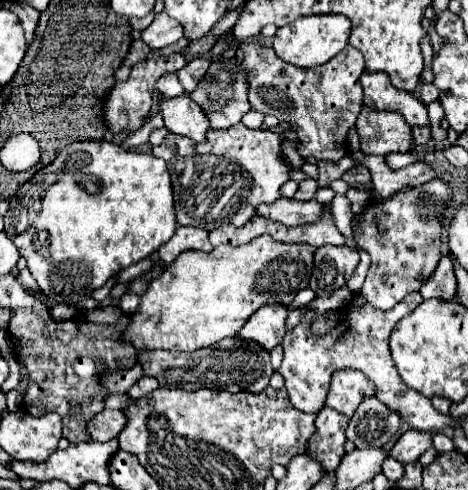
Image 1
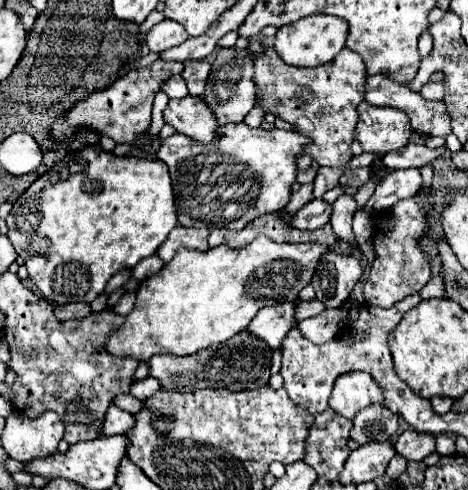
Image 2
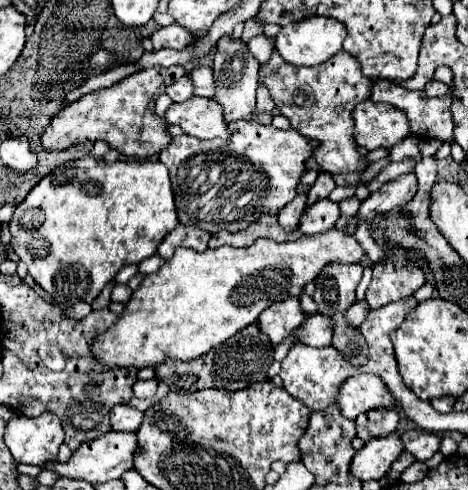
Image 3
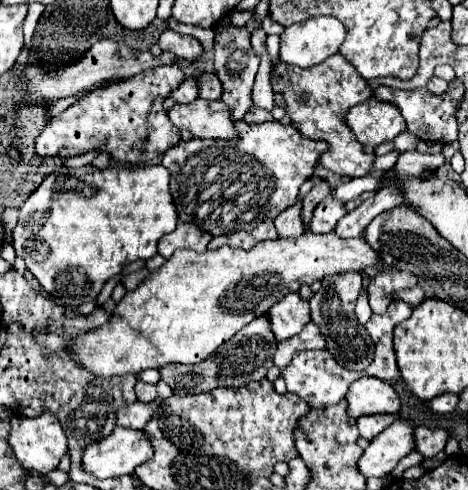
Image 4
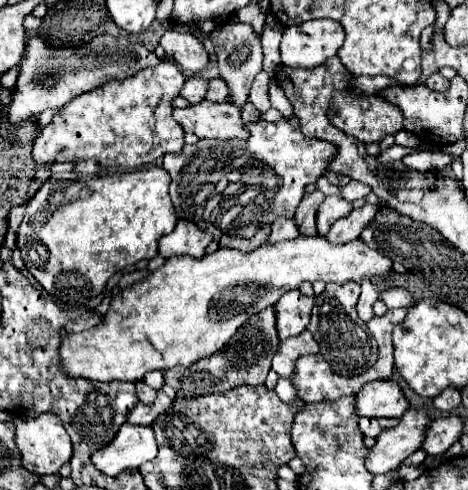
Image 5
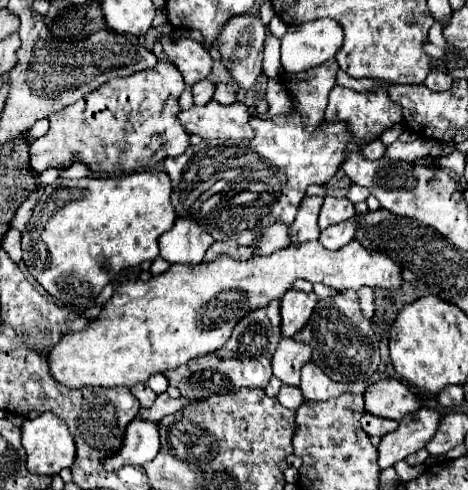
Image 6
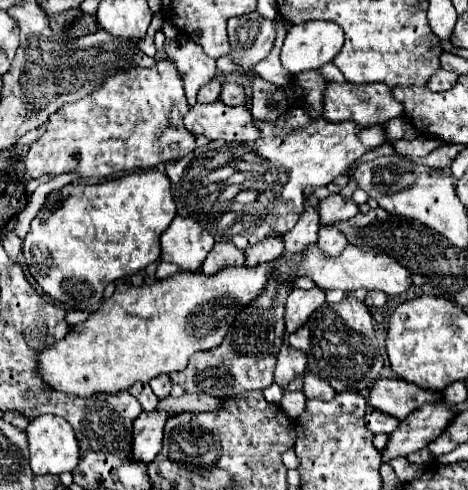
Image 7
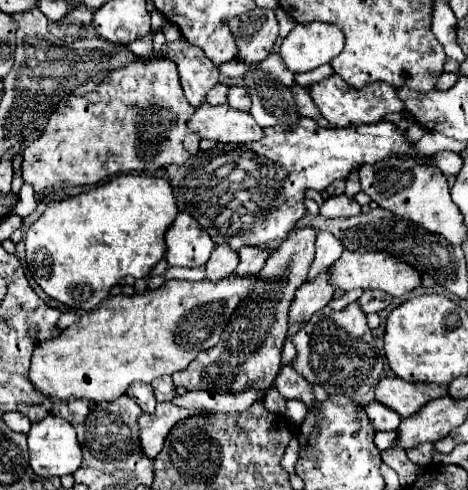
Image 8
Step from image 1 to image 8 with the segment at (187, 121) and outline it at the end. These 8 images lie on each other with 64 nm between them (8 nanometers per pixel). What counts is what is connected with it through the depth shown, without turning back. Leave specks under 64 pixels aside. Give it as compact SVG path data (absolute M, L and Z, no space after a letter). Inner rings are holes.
M202 104L188 120L188 128L200 138L216 142L254 142L264 136L250 112L234 110L228 104Z

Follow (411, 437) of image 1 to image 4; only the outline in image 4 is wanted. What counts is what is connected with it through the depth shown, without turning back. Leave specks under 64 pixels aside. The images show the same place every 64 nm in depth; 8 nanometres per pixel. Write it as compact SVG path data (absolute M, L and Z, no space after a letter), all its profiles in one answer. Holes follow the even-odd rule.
M416 426L416 430L414 430L414 448L424 458L434 458L438 452L442 452L448 438L450 438L450 434L442 428Z

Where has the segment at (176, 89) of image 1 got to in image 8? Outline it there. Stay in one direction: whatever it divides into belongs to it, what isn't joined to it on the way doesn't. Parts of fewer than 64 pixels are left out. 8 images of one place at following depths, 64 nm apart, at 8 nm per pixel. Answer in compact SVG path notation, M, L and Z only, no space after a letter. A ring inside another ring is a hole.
M216 84L212 90L208 90L206 94L206 102L216 106L216 104L226 104L226 92L228 92L228 86L226 84Z

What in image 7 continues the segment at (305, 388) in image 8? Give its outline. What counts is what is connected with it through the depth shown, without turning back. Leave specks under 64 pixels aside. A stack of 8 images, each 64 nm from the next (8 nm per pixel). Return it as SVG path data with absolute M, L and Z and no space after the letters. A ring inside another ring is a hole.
M282 344L280 352L276 354L274 380L284 390L300 390L306 362L308 362L308 358L304 356L304 352L300 352L298 348L292 348L290 344Z

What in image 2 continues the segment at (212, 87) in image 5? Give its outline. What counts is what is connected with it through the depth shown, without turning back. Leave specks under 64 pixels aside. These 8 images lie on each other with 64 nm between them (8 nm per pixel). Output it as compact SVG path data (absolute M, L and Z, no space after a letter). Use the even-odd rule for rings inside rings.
M200 60L200 62L192 62L192 64L186 64L184 72L182 72L182 78L186 80L188 84L188 92L192 96L200 96L204 94L204 86L206 86L206 78L208 78L208 72L210 72L210 64L206 60Z

